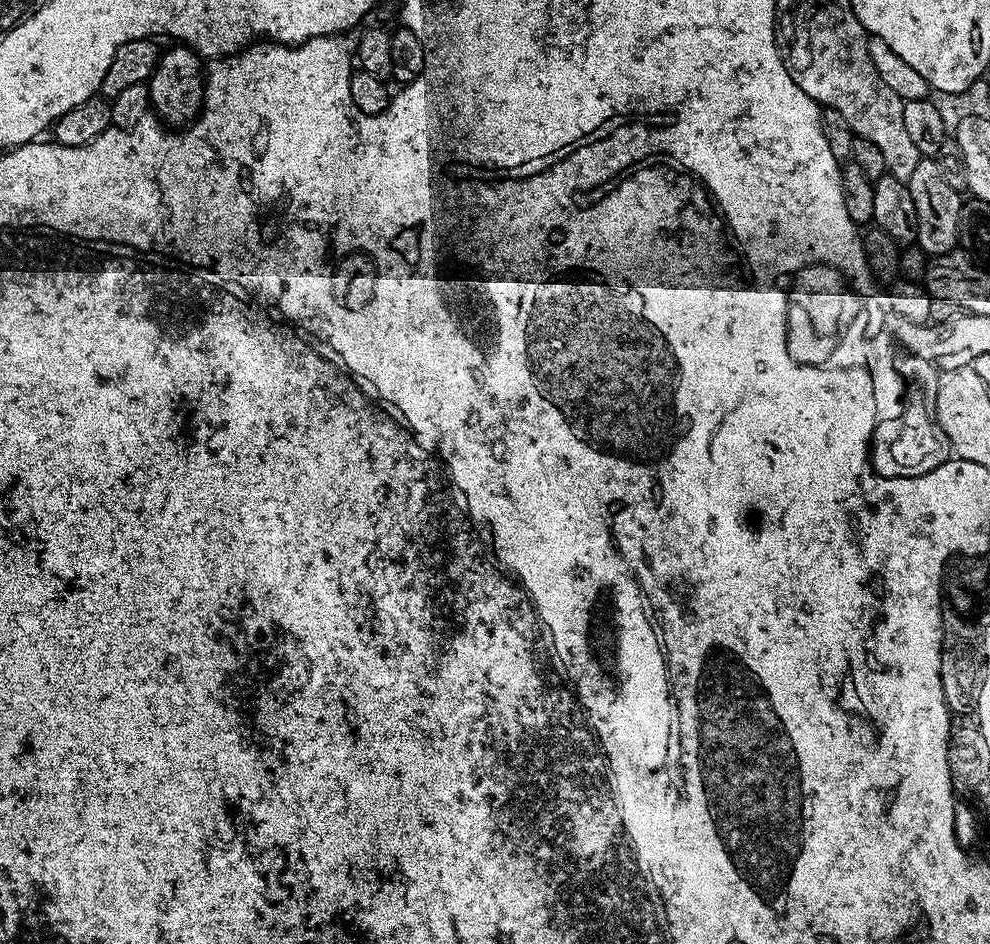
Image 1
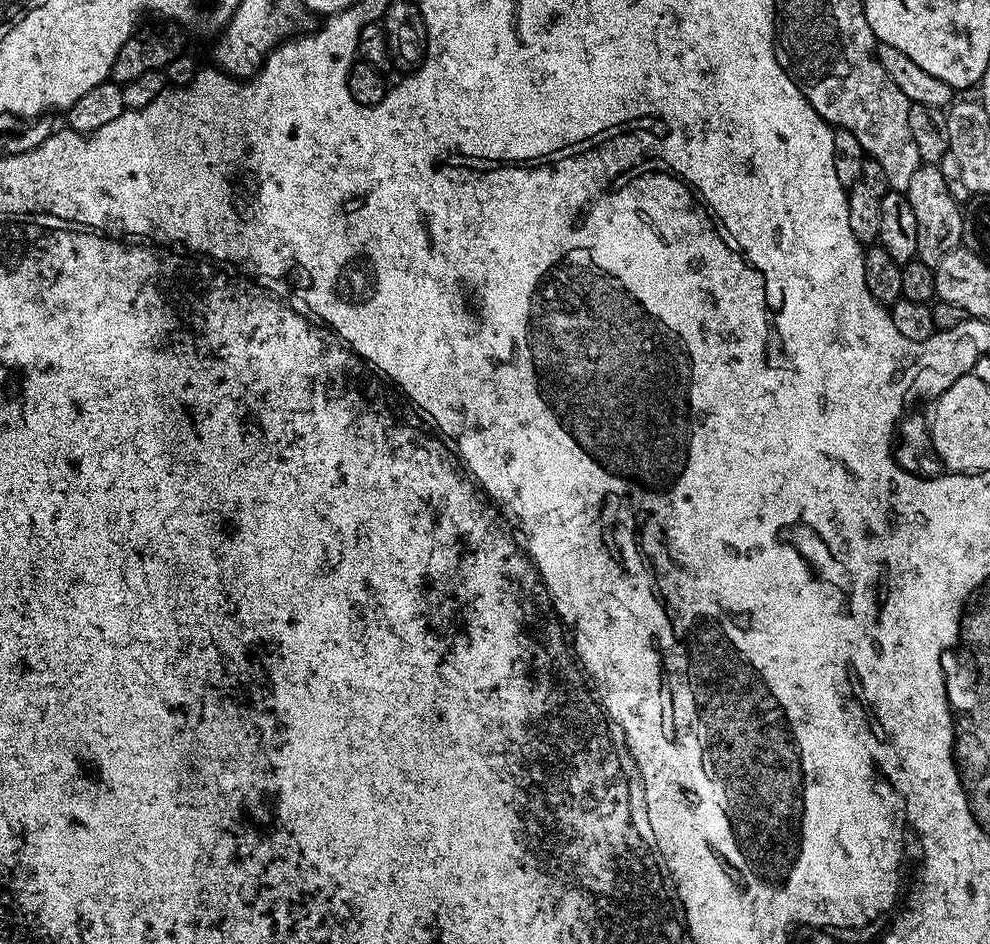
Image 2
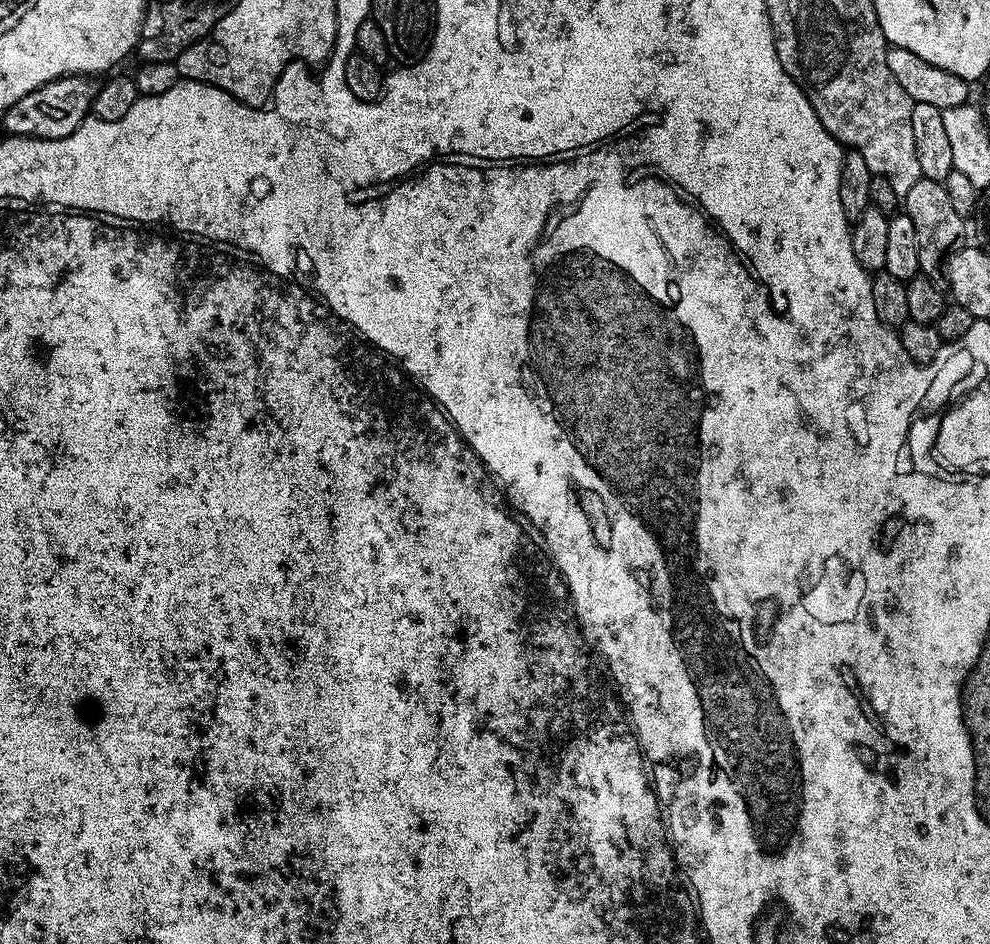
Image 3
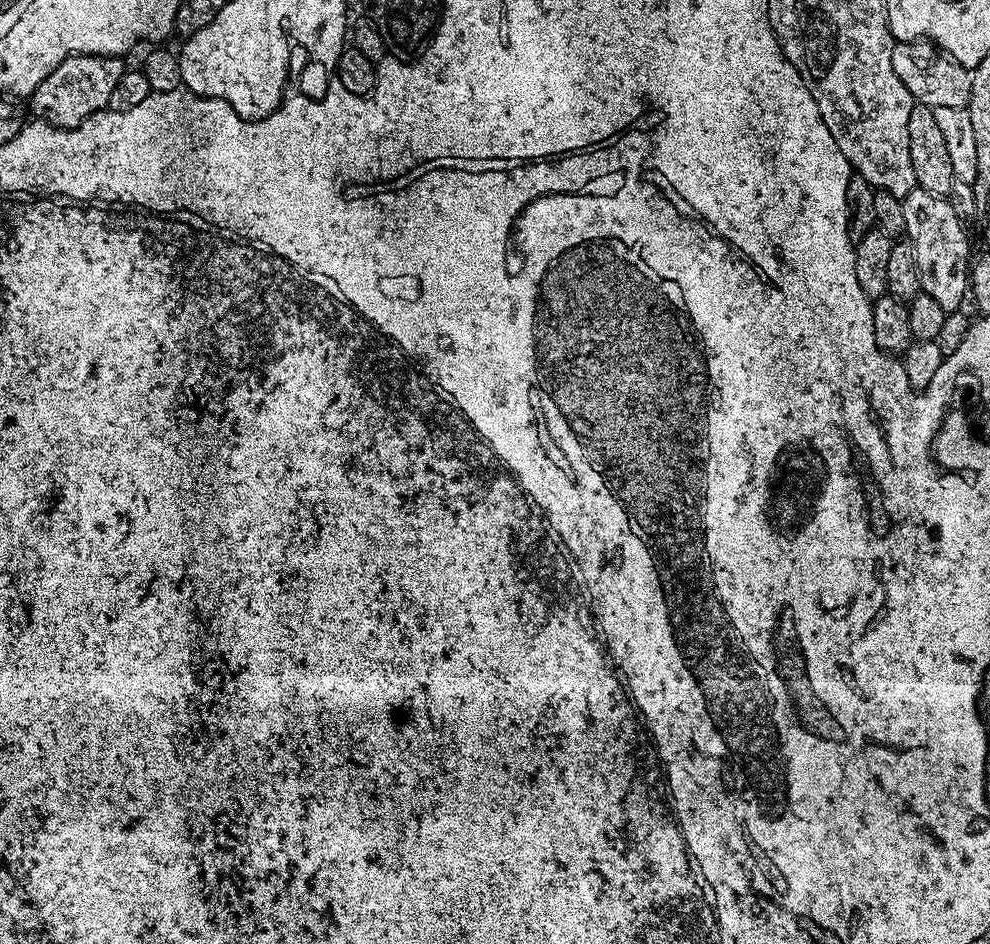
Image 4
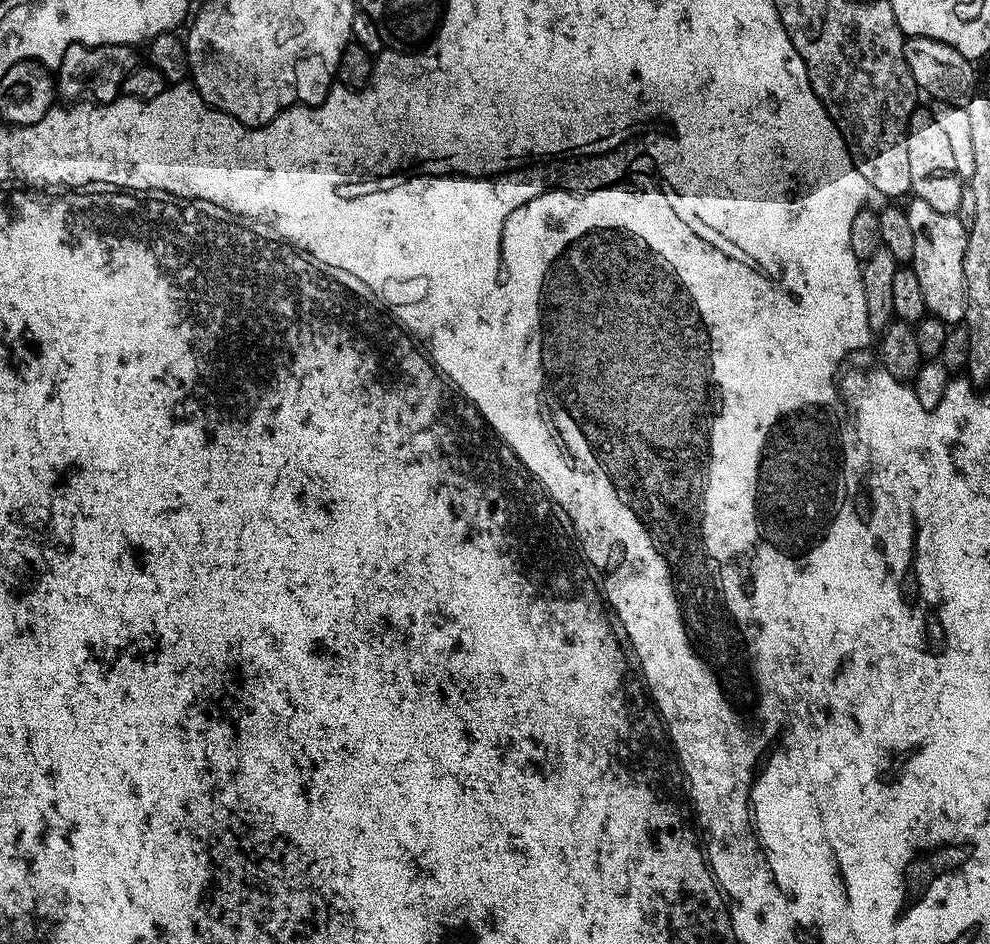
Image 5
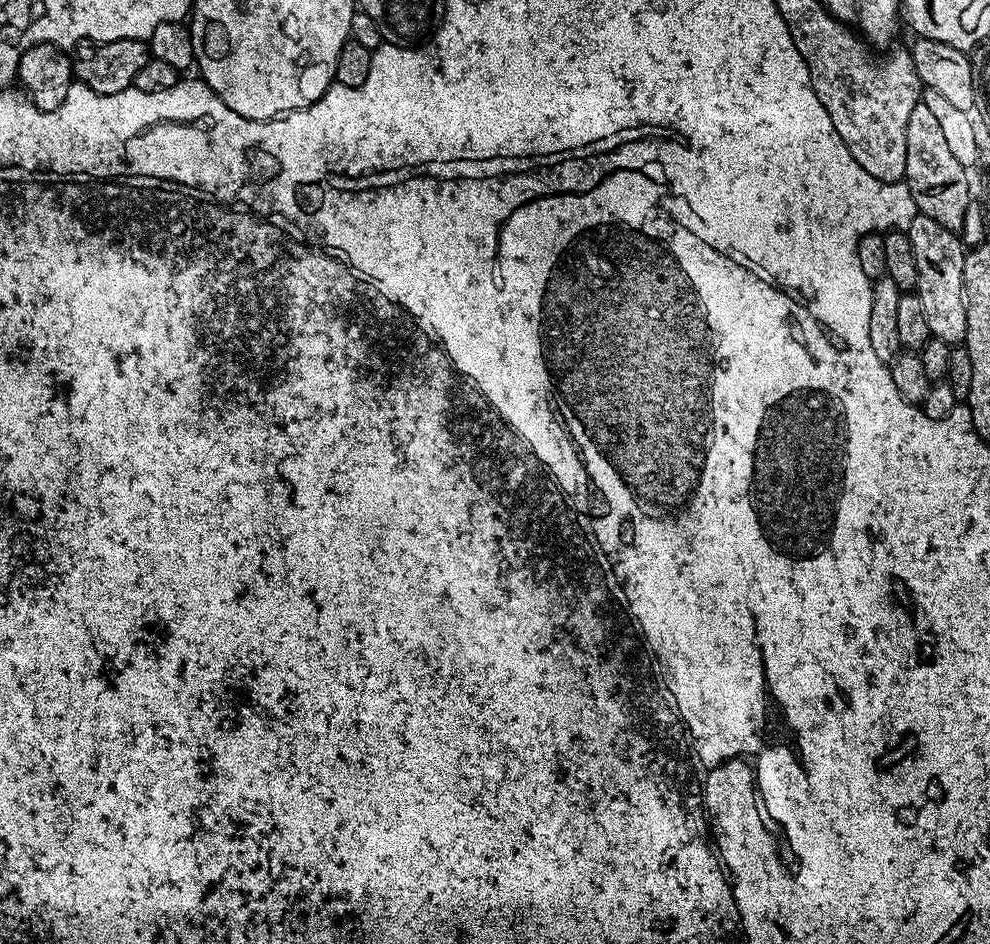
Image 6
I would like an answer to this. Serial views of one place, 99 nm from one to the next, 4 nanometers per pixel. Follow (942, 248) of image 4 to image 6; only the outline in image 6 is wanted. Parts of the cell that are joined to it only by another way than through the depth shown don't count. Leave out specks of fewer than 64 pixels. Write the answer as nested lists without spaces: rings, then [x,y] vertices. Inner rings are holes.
[[[917,215],[907,228],[914,262],[918,262],[915,291],[926,309],[926,322],[933,340],[953,346],[963,345],[966,338],[966,302],[964,301],[964,254],[966,244],[953,229],[934,222],[934,218]]]

